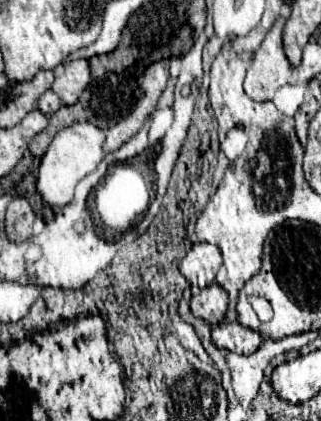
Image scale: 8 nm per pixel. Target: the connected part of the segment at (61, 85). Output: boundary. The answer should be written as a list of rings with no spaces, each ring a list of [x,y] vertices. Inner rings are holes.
[[[75,59],[63,65],[51,89],[61,97],[65,105],[73,105],[79,99],[79,93],[83,93],[83,89],[89,85],[89,81],[91,69],[87,59]]]

